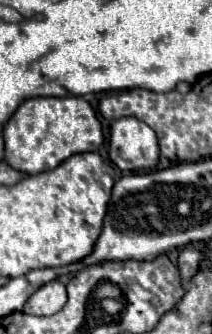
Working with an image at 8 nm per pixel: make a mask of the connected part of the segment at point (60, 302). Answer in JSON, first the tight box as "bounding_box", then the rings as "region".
{"bounding_box":[25,281,67,315],"region":[[[51,281],[37,289],[25,303],[25,313],[29,315],[55,315],[67,303],[67,291],[61,281]]]}

